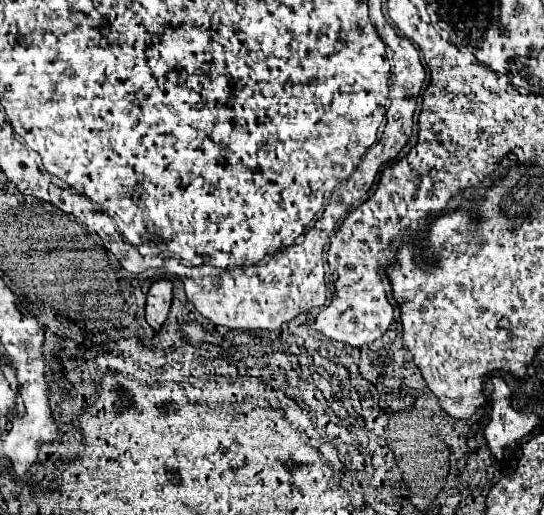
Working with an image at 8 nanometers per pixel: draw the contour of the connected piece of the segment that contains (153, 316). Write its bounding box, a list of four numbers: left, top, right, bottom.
[147,279,173,331]

